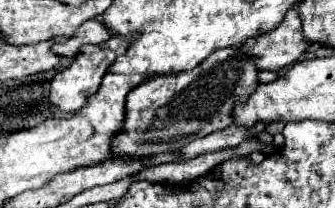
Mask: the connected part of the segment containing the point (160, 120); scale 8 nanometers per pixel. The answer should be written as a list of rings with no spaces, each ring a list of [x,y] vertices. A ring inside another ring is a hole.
[[[226,47],[214,51],[190,71],[144,79],[126,99],[126,131],[114,143],[114,153],[132,157],[168,153],[192,139],[224,129],[230,123],[234,99],[246,99],[260,85],[256,63],[258,57],[246,55],[240,47]]]

